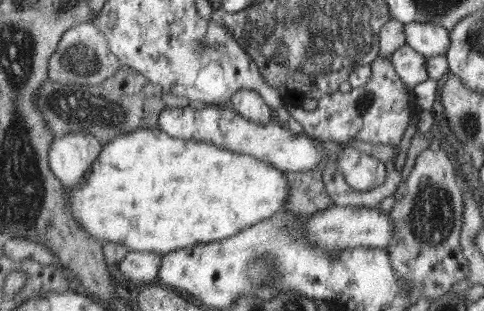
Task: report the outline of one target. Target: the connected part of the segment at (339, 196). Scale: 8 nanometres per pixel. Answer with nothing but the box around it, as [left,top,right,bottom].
[321,159,401,207]

